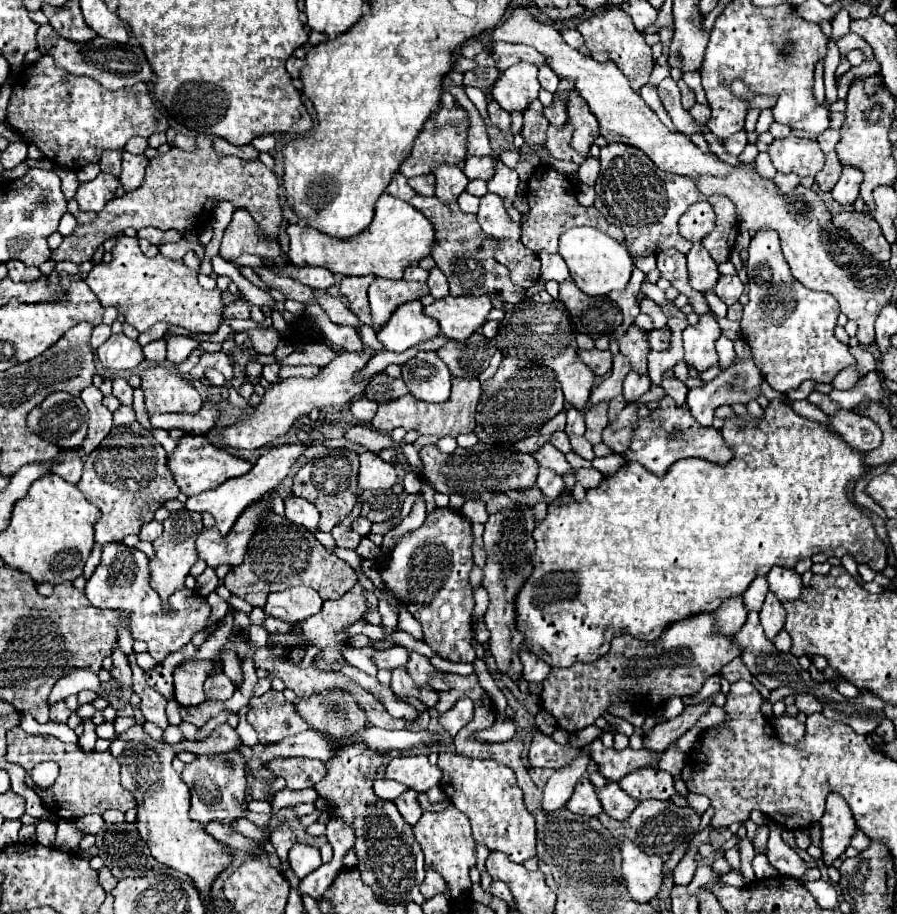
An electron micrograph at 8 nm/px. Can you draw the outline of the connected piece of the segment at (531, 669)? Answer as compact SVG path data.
M527 647L521 649L519 657L521 657L521 663L523 663L523 677L525 677L527 681L539 683L539 681L543 681L543 679L549 675L551 667L549 667L547 663L543 663L537 655L533 655Z

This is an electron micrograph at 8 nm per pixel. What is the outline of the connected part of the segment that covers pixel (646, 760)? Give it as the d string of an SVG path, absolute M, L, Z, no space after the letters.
M595 739L591 745L589 745L589 751L591 751L591 759L595 763L599 763L599 767L605 768L605 771L600 771L601 774L612 781L619 781L621 777L631 773L631 771L637 771L642 767L653 767L659 763L661 755L663 753L657 753L657 751L651 751L651 749L639 749L639 751L633 751L633 749L623 749L623 751L615 751L615 749L607 749L603 747L601 739Z

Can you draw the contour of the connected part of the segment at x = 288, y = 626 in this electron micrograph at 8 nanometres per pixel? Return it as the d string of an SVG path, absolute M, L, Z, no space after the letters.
M267 616L263 622L269 633L286 634L295 628L294 624L283 622L279 619Z

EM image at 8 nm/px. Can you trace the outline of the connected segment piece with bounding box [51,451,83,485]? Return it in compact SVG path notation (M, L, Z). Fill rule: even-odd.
M69 451L69 453L65 453L65 461L59 465L53 465L51 471L55 475L63 477L67 483L77 485L81 479L81 469L83 469L83 459L75 451Z

